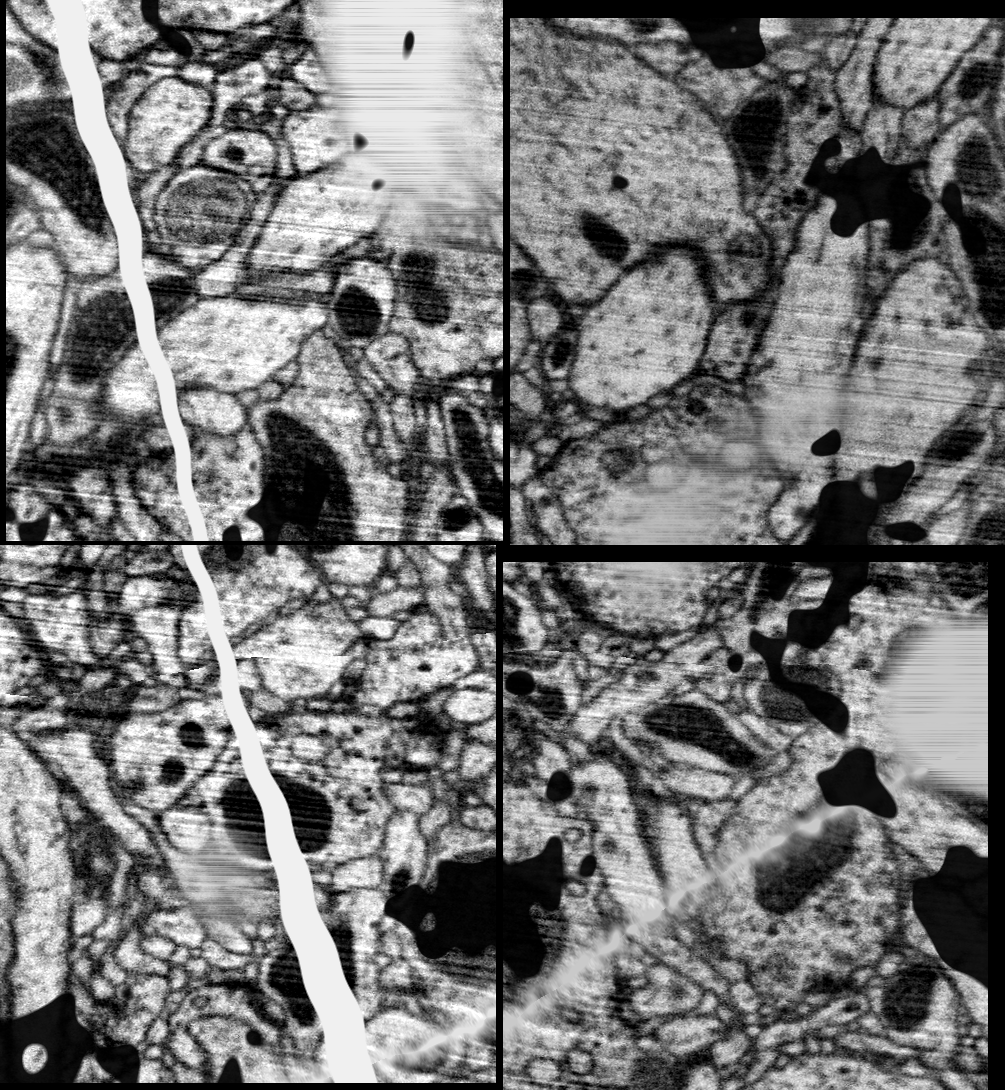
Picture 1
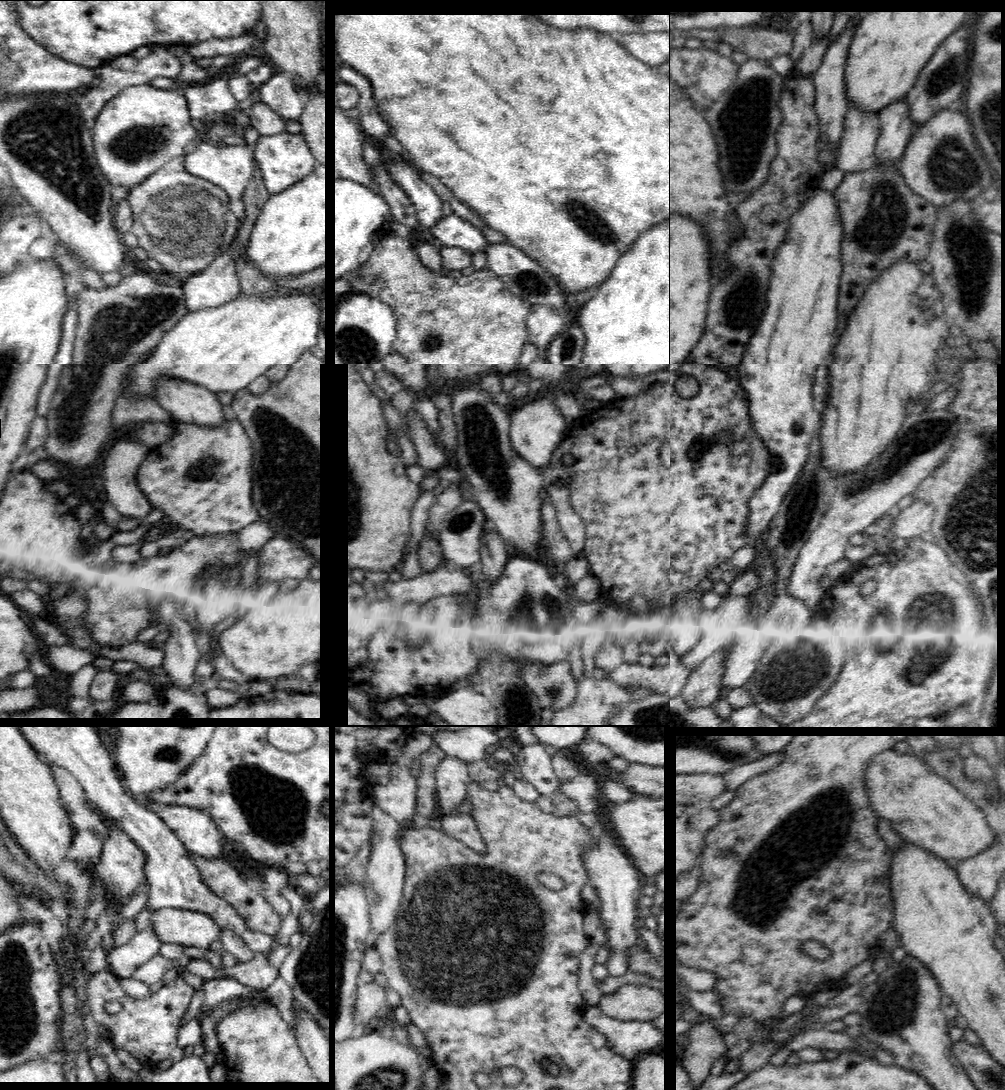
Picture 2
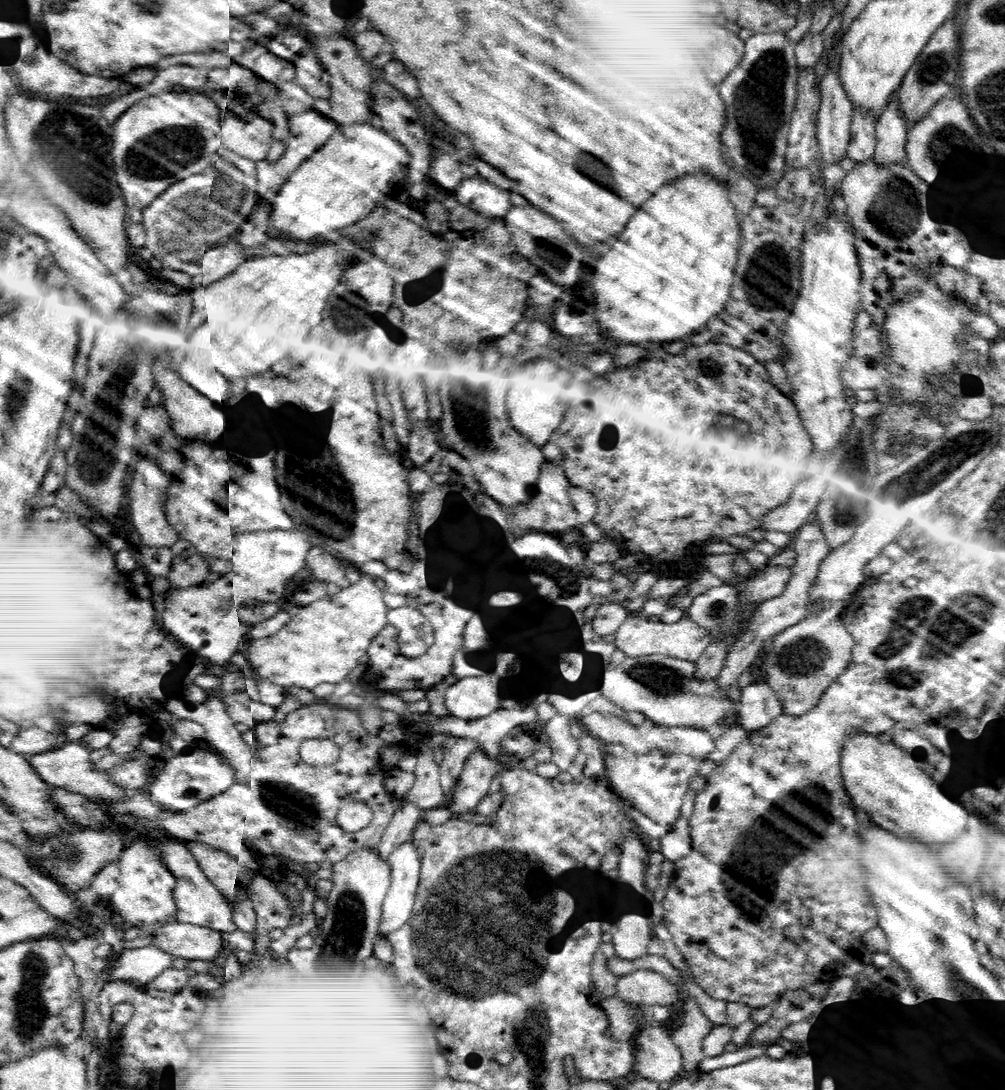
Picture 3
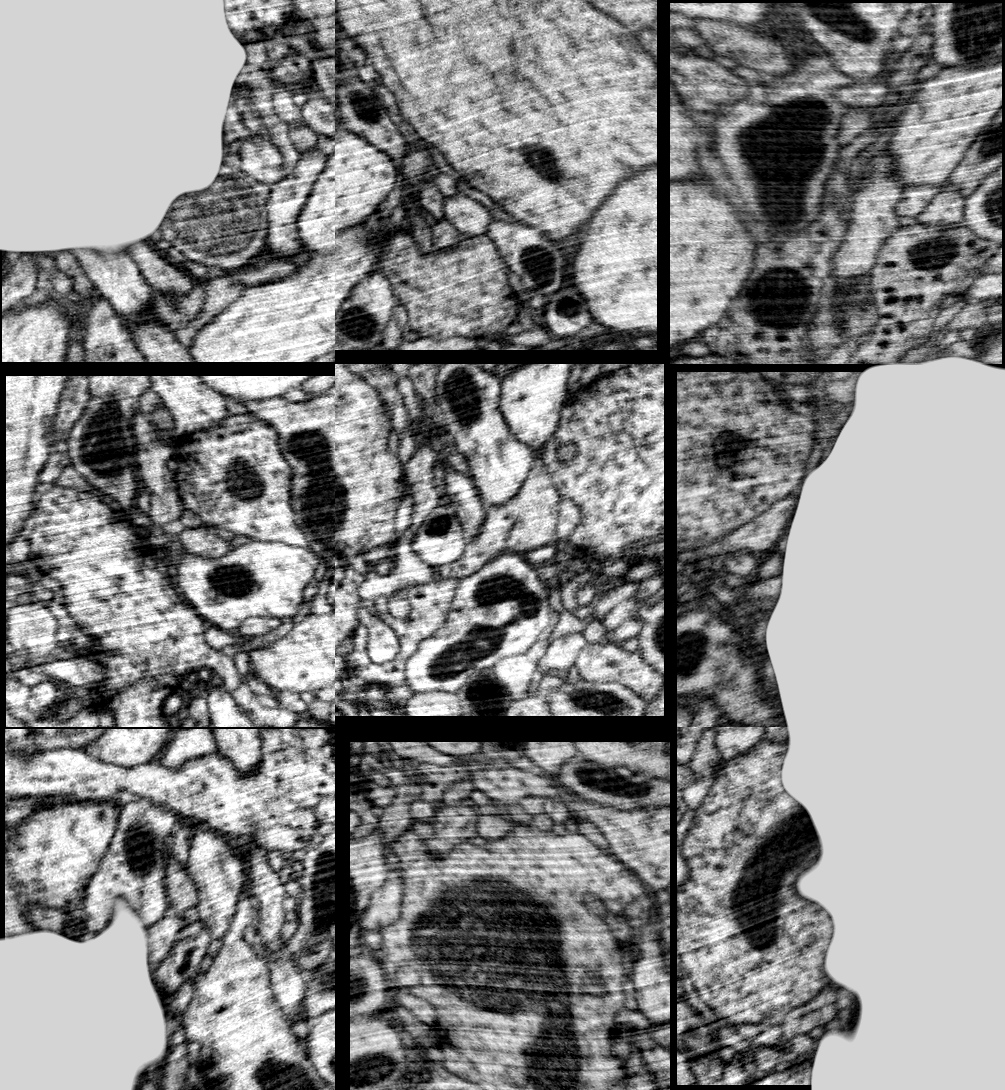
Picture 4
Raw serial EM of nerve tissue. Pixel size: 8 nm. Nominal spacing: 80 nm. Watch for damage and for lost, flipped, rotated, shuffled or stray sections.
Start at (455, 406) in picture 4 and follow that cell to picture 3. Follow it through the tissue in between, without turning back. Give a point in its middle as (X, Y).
(507, 467)

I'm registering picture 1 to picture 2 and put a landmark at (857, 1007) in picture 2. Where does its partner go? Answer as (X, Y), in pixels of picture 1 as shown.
(872, 1011)

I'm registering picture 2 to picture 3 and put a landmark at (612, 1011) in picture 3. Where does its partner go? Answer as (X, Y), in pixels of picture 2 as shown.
(601, 1030)

